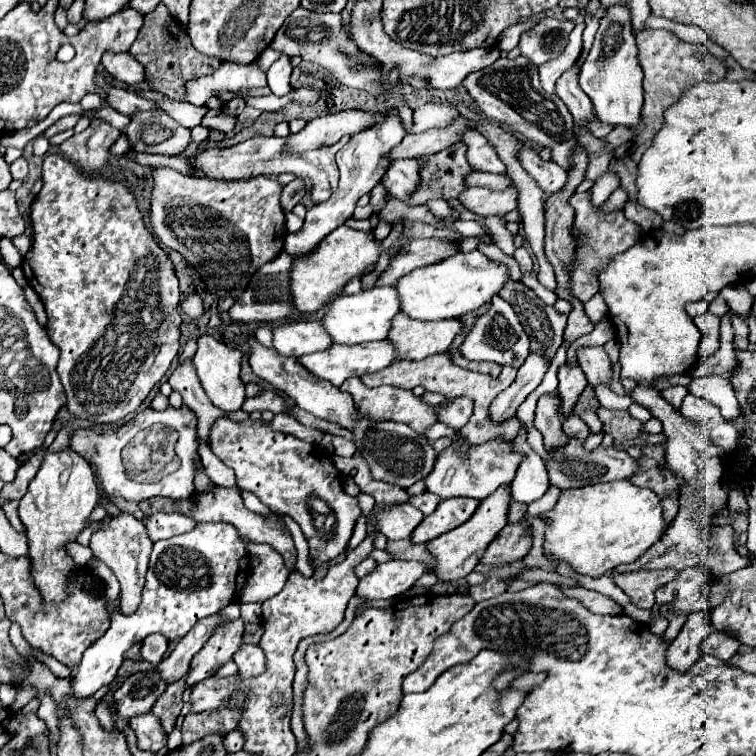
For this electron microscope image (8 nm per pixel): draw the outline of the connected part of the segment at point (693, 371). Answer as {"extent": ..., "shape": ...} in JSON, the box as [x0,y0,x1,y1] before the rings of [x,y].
{"extent":[687,310,737,378],"shape":[[[729,310],[723,318],[721,318],[721,348],[717,352],[717,356],[709,358],[709,360],[701,360],[699,364],[691,366],[687,370],[687,374],[691,378],[697,378],[697,376],[705,376],[705,374],[719,374],[719,376],[725,376],[729,378],[731,372],[735,370],[737,366],[737,358],[733,354],[733,328],[729,324],[729,316],[733,314],[732,310]]]}

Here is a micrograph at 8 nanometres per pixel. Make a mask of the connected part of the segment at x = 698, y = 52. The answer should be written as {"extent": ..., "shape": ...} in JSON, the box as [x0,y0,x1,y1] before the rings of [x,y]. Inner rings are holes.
{"extent":[631,30,755,162],"shape":[[[641,30],[639,36],[637,36],[637,48],[639,48],[639,62],[641,62],[641,68],[643,68],[643,96],[645,96],[645,106],[641,110],[641,120],[639,120],[639,126],[633,126],[631,130],[635,132],[635,150],[631,154],[631,158],[635,162],[639,162],[643,152],[653,142],[657,130],[661,128],[663,124],[663,112],[675,104],[681,94],[701,82],[701,80],[753,80],[755,74],[749,72],[749,70],[743,70],[731,56],[727,60],[719,60],[715,58],[707,48],[705,44],[689,44],[689,42],[683,42],[679,40],[673,32],[669,30]],[[641,40],[645,40],[641,44]]]}

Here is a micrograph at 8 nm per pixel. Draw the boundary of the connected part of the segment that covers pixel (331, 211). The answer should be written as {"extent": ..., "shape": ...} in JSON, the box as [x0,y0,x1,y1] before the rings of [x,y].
{"extent":[285,110,405,256],"shape":[[[387,110],[387,116],[383,122],[373,124],[365,132],[351,136],[349,144],[345,144],[337,152],[337,166],[341,172],[339,188],[329,196],[329,200],[311,206],[311,210],[305,216],[303,228],[285,238],[285,252],[291,256],[305,256],[305,252],[311,252],[317,246],[317,242],[321,242],[329,232],[333,232],[333,228],[345,224],[345,220],[353,216],[357,200],[363,194],[369,194],[381,182],[383,174],[389,168],[389,162],[385,160],[385,152],[389,152],[389,148],[399,144],[403,136],[405,136],[405,128],[401,124],[401,118],[393,110]]]}

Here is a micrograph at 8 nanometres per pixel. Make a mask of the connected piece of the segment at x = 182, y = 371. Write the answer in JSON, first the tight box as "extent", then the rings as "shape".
{"extent":[169,360,248,440],"shape":[[[185,360],[183,364],[179,364],[171,378],[169,378],[169,384],[173,386],[173,390],[177,390],[181,396],[183,396],[183,402],[187,408],[191,408],[195,414],[197,414],[197,430],[199,430],[199,436],[203,440],[207,440],[207,434],[209,434],[209,428],[213,424],[213,420],[217,420],[217,416],[226,414],[228,418],[235,421],[247,420],[248,413],[243,410],[237,412],[221,412],[217,408],[213,408],[211,400],[205,396],[205,390],[201,386],[201,380],[195,372],[195,366],[193,366],[193,360]]]}

